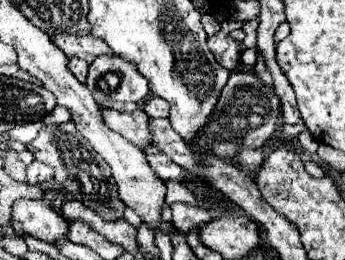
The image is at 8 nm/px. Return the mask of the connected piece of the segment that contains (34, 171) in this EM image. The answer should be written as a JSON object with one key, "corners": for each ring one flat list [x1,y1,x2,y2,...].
{"corners":[[32,161,26,171,28,171,28,183,30,185,52,181,52,167,48,167,48,165,40,163,40,161]]}

